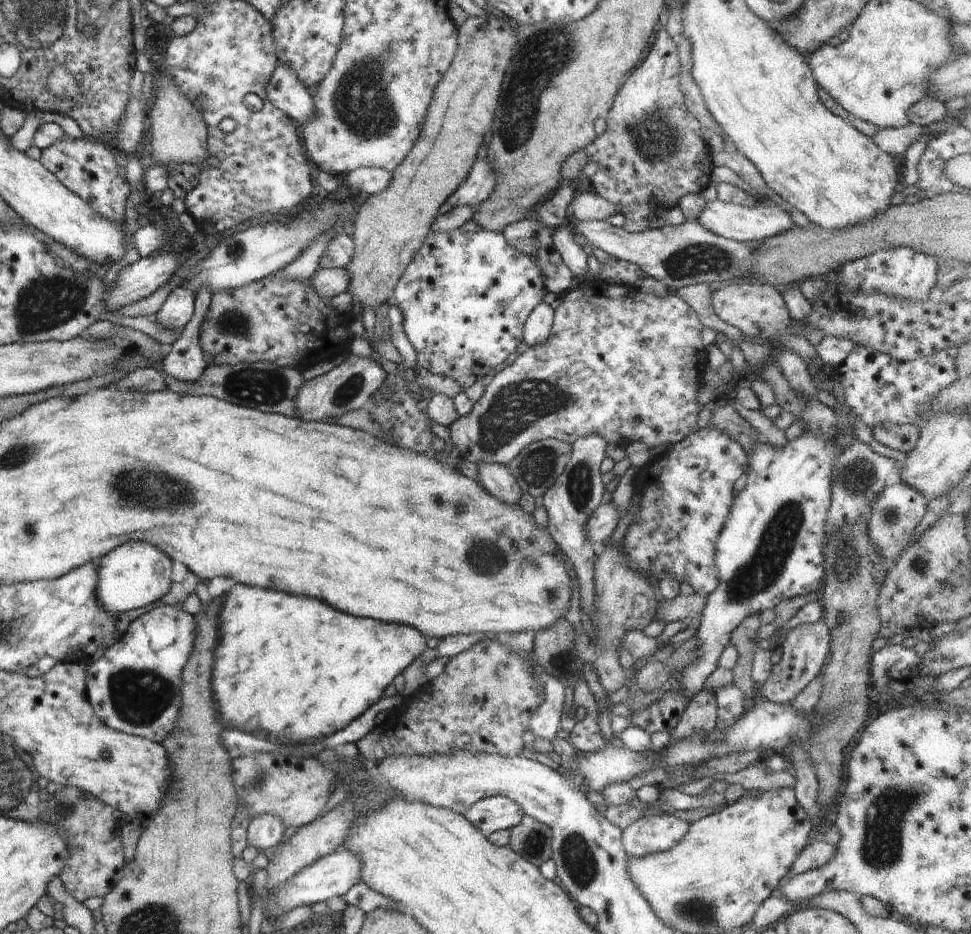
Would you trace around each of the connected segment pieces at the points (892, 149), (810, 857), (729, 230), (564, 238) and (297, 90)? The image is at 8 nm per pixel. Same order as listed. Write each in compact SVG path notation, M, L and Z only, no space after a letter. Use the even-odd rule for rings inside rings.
M909 123L904 127L885 127L880 129L878 134L873 136L871 140L888 155L905 155L909 147L929 131L930 128L924 129L918 124Z
M827 841L808 842L805 850L798 856L794 865L790 868L790 873L779 883L779 886L773 891L772 896L780 896L779 888L788 878L795 875L815 870L825 866L837 854L837 846L829 844Z
M715 199L706 204L696 221L717 236L740 243L742 241L760 242L760 240L779 236L796 226L792 216L782 206L778 206L774 202L766 206L764 199L760 199L758 204L750 207L735 203L724 203Z
M570 220L556 230L552 231L552 239L554 239L555 250L560 254L562 261L573 276L580 279L586 279L589 276L587 257L588 254L574 240L574 230L570 228Z
M278 64L266 93L267 100L296 125L306 125L315 116L314 98L287 65Z

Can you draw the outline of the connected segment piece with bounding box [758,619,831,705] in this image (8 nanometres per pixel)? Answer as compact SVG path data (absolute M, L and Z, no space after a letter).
M821 619L813 624L802 624L791 629L780 642L782 658L773 666L768 680L758 687L759 697L780 705L788 705L794 698L820 676L831 650L831 637L828 626Z

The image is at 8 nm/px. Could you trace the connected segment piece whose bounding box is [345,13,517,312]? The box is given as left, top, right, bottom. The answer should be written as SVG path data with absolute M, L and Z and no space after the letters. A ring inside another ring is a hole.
M491 13L468 17L458 28L456 55L450 69L435 89L428 115L414 147L393 171L393 178L386 190L368 196L352 220L356 229L352 234L355 252L345 270L349 275L346 291L353 295L354 311L360 312L365 308L375 310L386 302L392 302L398 280L409 266L413 253L421 248L422 242L431 232L440 207L465 182L478 156L478 150L487 142L488 133L492 130L501 83L516 44L516 34L510 25Z

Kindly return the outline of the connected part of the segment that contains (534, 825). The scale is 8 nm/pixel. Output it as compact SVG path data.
M524 814L522 821L517 826L510 829L509 834L509 844L507 847L520 855L521 858L524 858L527 862L530 862L533 866L539 868L552 857L553 834L546 824L540 823L534 818Z

